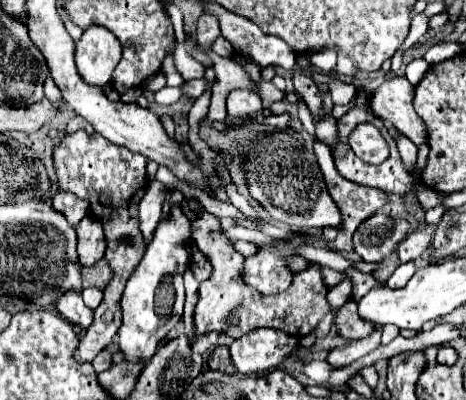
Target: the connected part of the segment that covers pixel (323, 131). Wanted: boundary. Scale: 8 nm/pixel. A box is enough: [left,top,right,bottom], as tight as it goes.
[315,114,337,144]

